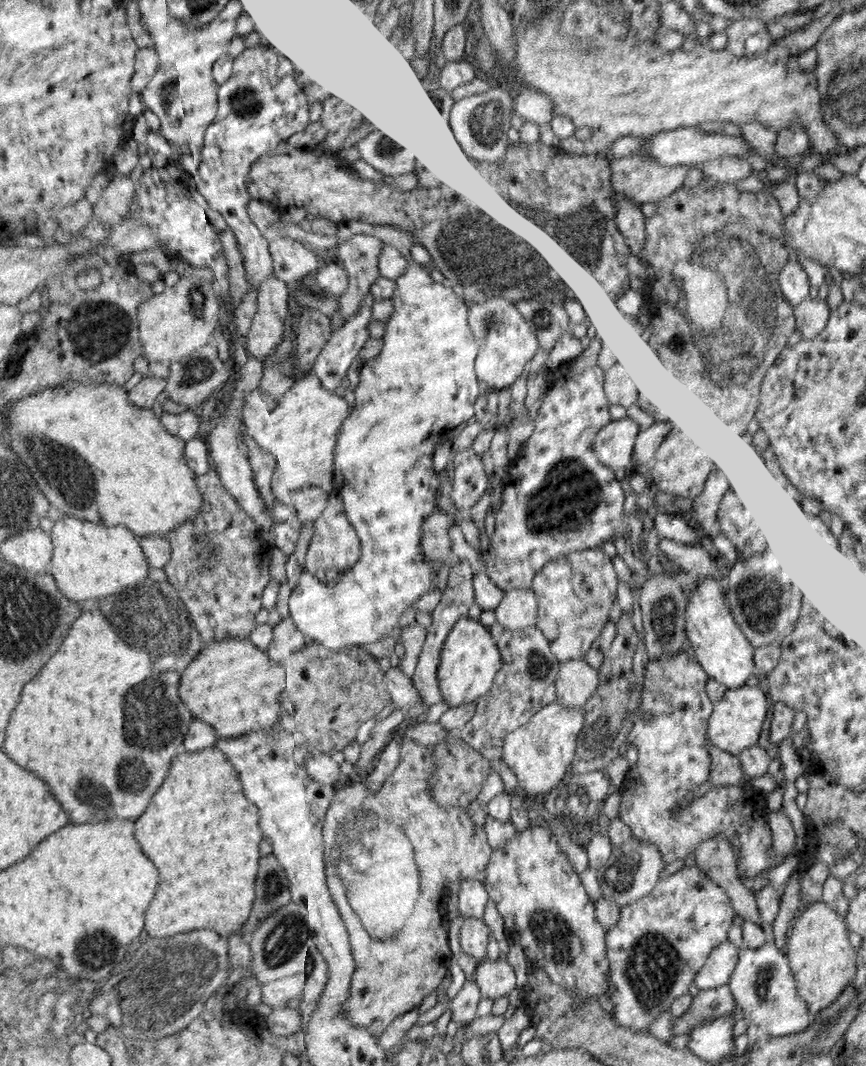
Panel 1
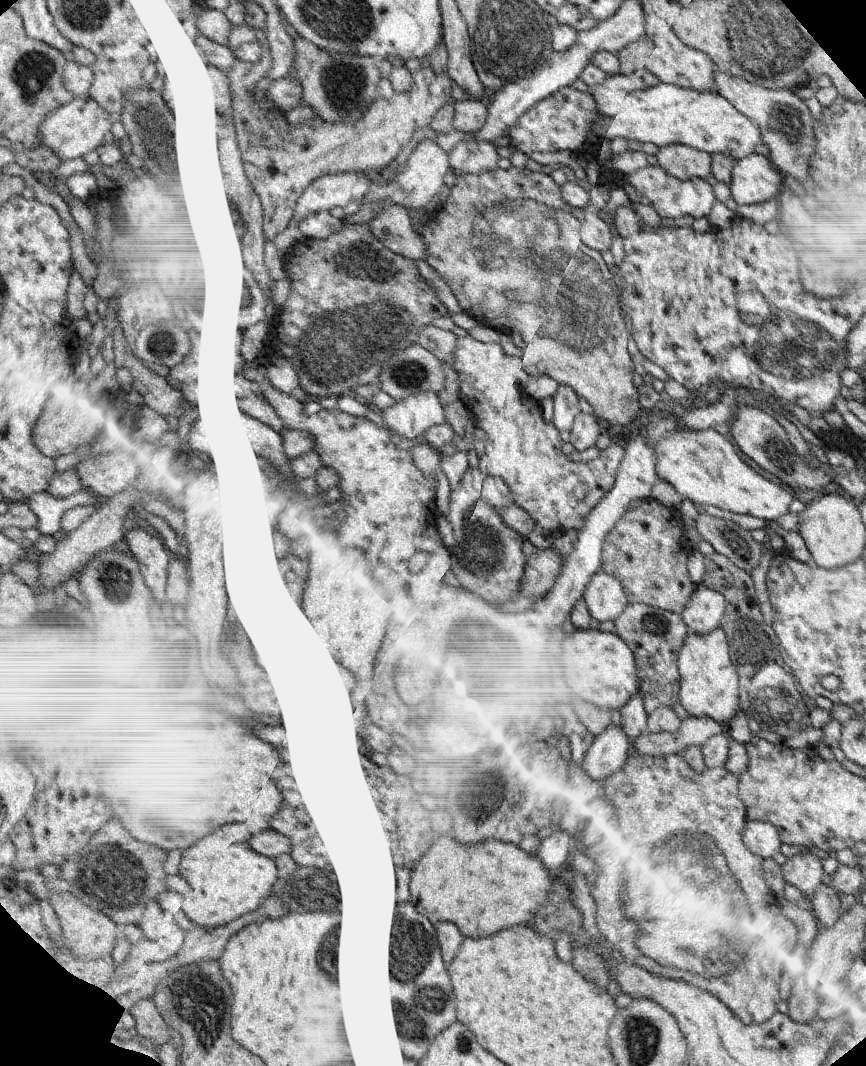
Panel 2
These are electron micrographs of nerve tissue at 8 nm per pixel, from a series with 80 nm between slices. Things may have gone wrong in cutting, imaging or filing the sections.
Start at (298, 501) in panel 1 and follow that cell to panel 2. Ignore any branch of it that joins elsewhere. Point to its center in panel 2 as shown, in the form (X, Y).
(385, 708)

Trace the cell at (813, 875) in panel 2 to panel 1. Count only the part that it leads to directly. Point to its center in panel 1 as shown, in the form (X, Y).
(474, 936)

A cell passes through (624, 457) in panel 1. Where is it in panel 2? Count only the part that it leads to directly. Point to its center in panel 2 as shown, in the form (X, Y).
(567, 402)

